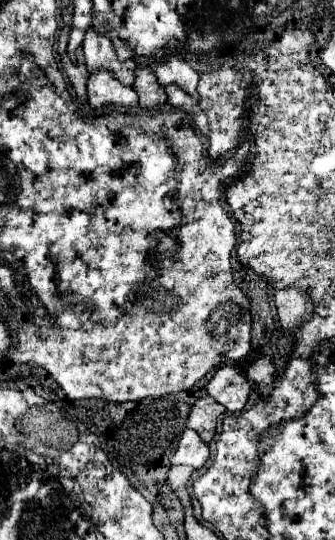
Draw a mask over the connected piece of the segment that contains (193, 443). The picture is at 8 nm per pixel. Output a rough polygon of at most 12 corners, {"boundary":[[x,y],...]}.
{"boundary":[[186,429],[172,465],[200,469],[210,457],[196,431]]}

